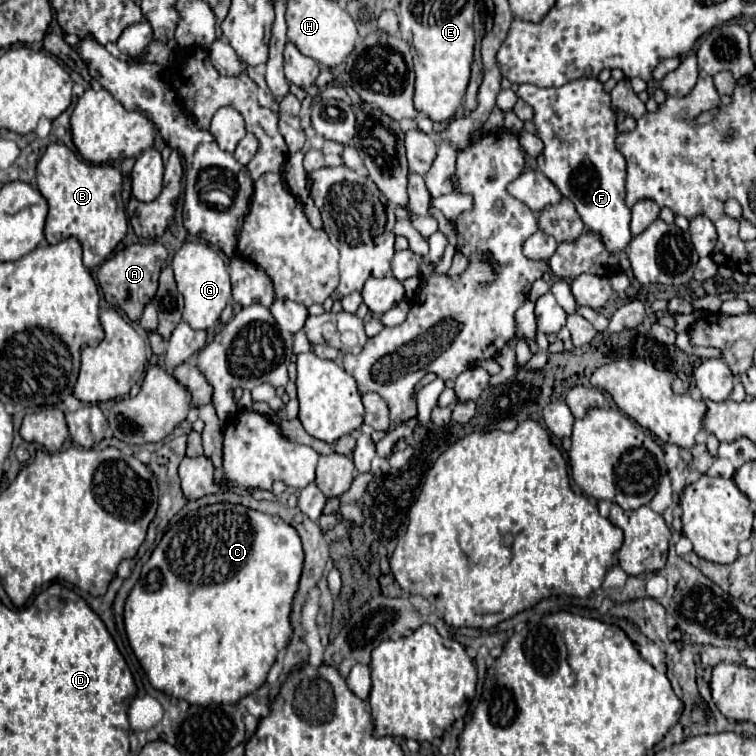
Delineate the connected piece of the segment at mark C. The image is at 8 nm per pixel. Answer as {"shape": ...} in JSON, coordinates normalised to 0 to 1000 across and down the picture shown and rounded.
{"shape":[[[286,665],[272,668],[259,676],[251,676],[246,684],[241,684],[235,692],[230,692],[214,710],[214,716],[201,729],[198,739],[190,745],[183,771],[177,774],[175,784],[169,787],[167,803],[164,803],[164,827],[167,840],[175,853],[177,866],[183,869],[188,885],[193,888],[198,903],[204,911],[217,914],[220,919],[235,922],[249,927],[251,933],[278,933],[278,930],[312,930],[315,925],[336,917],[349,901],[352,893],[365,874],[365,866],[378,858],[386,843],[386,827],[384,827],[384,811],[386,811],[386,795],[389,784],[394,782],[394,769],[399,761],[402,747],[402,726],[394,702],[386,694],[378,694],[370,684],[341,679],[336,673],[325,673],[320,668],[310,665]]]}

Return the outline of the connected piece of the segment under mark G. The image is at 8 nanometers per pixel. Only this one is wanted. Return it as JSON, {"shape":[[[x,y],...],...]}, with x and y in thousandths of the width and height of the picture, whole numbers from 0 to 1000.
{"shape":[[[246,319],[228,343],[235,385],[243,393],[241,422],[254,435],[278,435],[288,427],[294,409],[307,398],[304,364],[294,340],[271,319]]]}

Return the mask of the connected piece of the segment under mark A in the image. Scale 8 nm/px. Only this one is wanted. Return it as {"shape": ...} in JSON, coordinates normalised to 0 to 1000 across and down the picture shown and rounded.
{"shape":[[[177,321],[161,332],[156,332],[151,340],[146,340],[143,345],[138,345],[138,351],[130,356],[130,374],[132,382],[138,388],[138,393],[143,396],[143,401],[153,409],[159,409],[164,417],[169,417],[169,422],[183,425],[188,419],[188,409],[190,403],[183,401],[196,401],[206,382],[209,382],[209,364],[212,356],[220,345],[222,335],[220,327],[212,321]]]}

